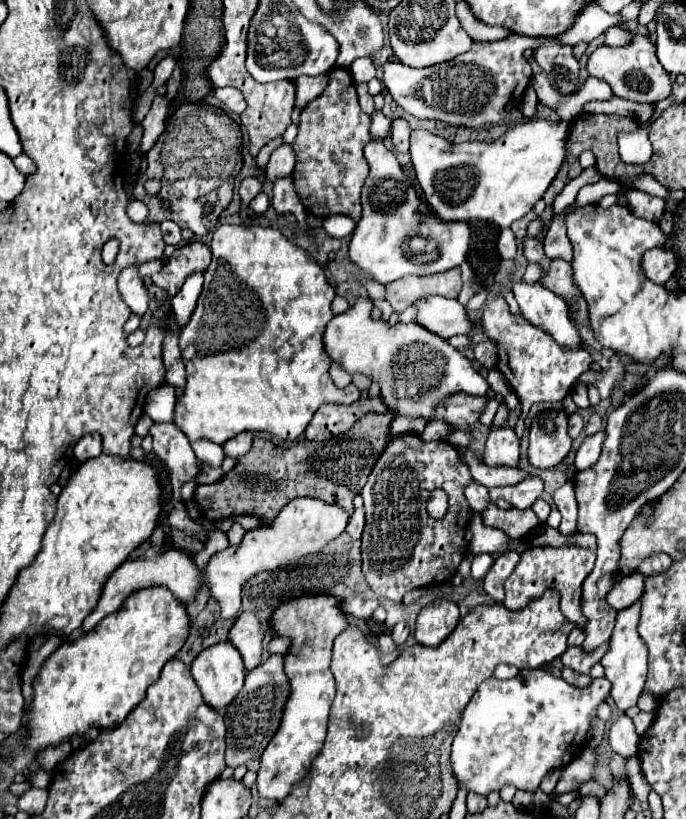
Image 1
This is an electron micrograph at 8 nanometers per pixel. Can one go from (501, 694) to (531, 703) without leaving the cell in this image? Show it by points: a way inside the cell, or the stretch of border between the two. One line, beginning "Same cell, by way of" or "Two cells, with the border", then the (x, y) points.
Same cell, by way of (516, 706)

